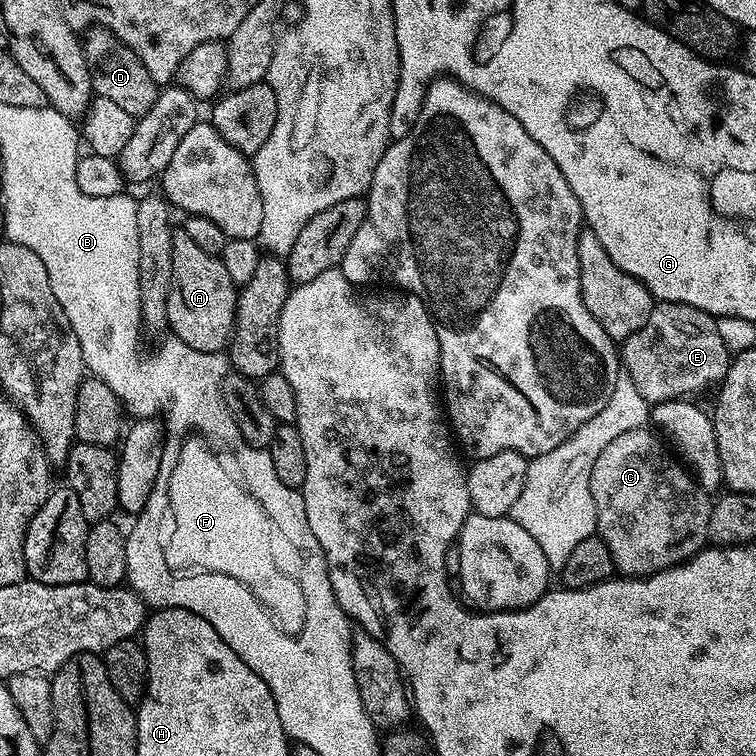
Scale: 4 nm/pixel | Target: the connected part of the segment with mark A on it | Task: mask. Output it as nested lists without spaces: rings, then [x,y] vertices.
[[[183,230],[172,233],[173,246],[173,274],[170,294],[166,302],[166,314],[168,315],[168,328],[171,335],[177,336],[186,346],[194,346],[194,350],[203,352],[224,352],[228,347],[228,341],[232,339],[232,327],[236,325],[236,298],[238,285],[230,278],[226,266],[217,254],[206,254]]]

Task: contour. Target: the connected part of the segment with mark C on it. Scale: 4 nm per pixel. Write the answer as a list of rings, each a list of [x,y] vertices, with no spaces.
[[[641,426],[626,430],[626,434],[618,434],[618,438],[614,438],[614,442],[609,442],[602,454],[598,454],[594,470],[590,470],[590,494],[596,511],[595,535],[606,542],[613,569],[624,578],[655,577],[656,572],[667,573],[695,556],[709,539],[713,497],[696,483],[687,467],[677,463],[665,441],[655,431],[648,430]]]

